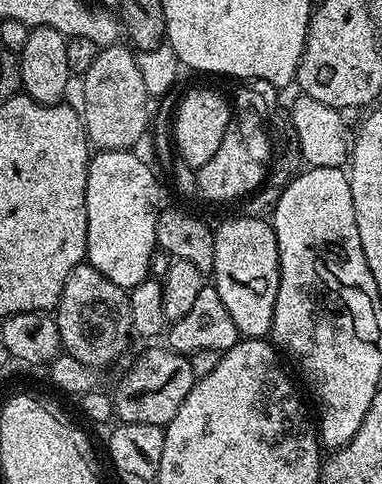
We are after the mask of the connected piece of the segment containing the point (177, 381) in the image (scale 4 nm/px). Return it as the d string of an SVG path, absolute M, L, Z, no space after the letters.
M161 346L139 355L137 363L118 380L117 387L111 390L113 412L121 422L155 424L164 428L175 416L175 412L179 412L183 400L187 400L187 392L191 392L195 381L189 359L186 355Z

